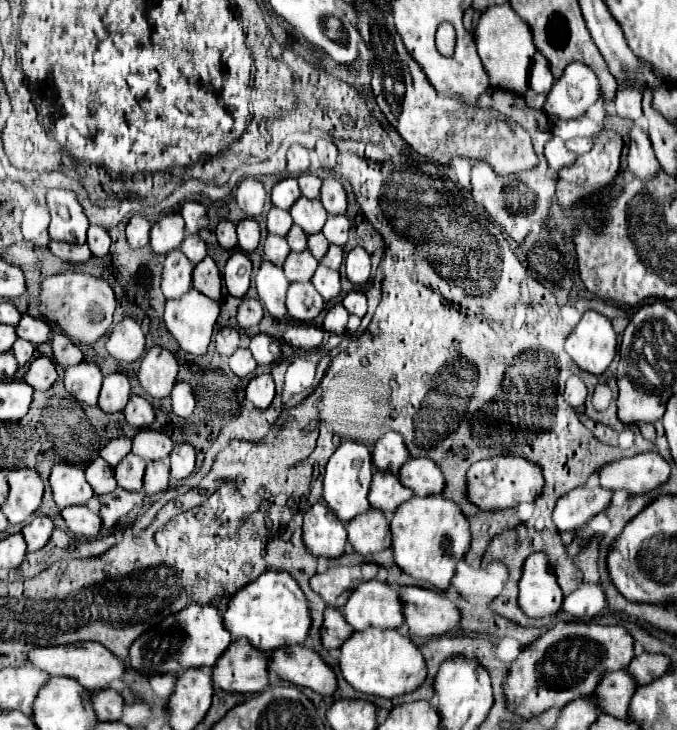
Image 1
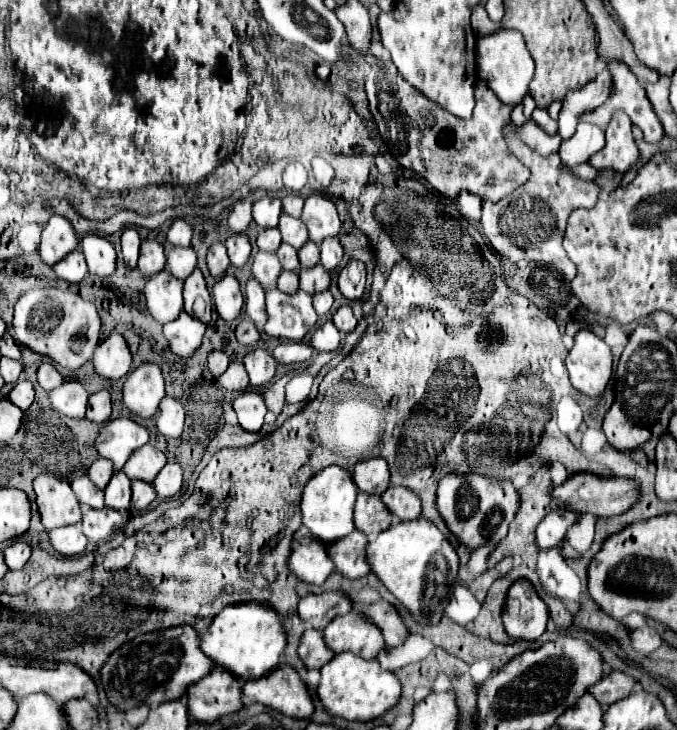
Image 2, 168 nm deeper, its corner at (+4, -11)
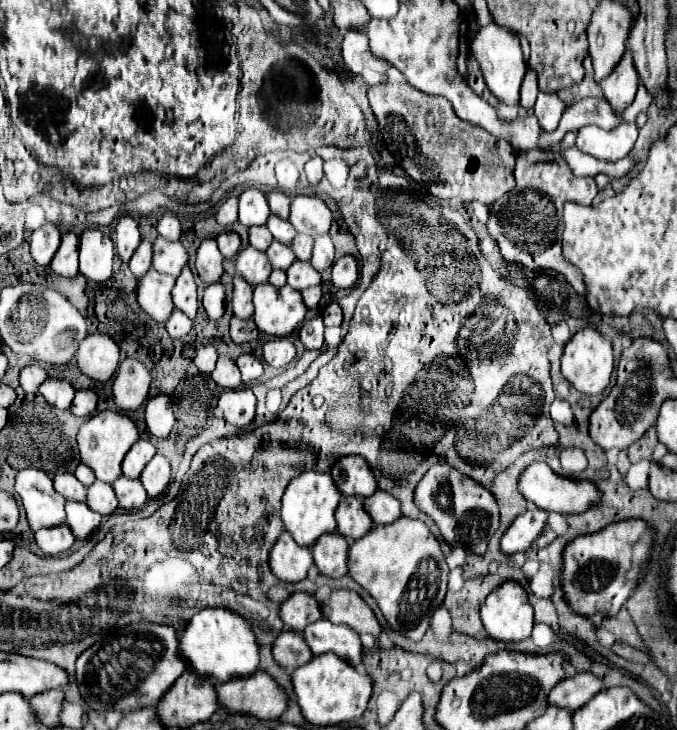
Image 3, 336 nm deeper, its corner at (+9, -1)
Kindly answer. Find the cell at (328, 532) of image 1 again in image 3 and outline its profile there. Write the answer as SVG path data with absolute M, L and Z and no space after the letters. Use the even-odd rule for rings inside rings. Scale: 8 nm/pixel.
M283 533L269 553L271 573L279 581L297 583L307 577L307 569L313 565L311 549L299 547L289 533Z

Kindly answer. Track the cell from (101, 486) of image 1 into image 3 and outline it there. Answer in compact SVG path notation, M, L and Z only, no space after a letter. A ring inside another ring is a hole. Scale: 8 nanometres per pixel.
M61 473L53 477L53 487L57 489L59 495L63 495L65 499L73 499L73 501L85 501L87 489L77 481L75 475L71 473Z

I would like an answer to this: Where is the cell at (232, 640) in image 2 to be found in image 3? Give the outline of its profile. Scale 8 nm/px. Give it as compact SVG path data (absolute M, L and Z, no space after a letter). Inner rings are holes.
M203 609L199 613L195 613L183 635L179 637L179 655L185 659L187 667L201 675L201 677L213 677L221 683L225 681L231 681L231 679L241 679L241 677L251 677L255 671L257 671L257 665L259 665L259 645L255 641L255 633L249 625L249 621L245 621L241 615L229 611L229 609Z

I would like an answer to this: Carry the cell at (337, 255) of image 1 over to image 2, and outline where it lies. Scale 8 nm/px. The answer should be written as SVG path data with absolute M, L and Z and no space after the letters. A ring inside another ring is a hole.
M310 267L300 271L300 289L306 293L316 293L316 291L326 291L330 287L330 273L322 267Z

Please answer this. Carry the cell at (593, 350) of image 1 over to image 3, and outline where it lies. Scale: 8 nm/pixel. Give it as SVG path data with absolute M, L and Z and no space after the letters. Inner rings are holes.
M585 327L579 329L569 343L563 349L563 359L561 359L561 373L563 377L579 391L585 395L599 395L605 391L605 387L611 381L613 373L613 347L611 341L605 339L597 329Z

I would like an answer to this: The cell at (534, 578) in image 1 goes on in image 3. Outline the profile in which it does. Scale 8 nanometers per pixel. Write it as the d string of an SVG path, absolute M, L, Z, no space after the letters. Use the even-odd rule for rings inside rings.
M507 581L497 587L481 605L481 621L487 635L495 641L523 641L533 629L533 607L529 605L527 591Z

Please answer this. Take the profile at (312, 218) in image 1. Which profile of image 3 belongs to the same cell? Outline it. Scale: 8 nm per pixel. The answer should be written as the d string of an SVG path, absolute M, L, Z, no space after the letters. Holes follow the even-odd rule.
M271 215L271 217L269 217L267 229L271 231L271 235L273 235L275 241L281 241L281 243L285 243L285 245L289 245L289 243L293 241L293 237L295 237L293 225L291 225L289 221L279 219L277 215Z

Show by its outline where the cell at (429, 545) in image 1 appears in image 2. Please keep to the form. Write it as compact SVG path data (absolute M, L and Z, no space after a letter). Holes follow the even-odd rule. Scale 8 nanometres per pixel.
M426 517L410 523L396 523L368 541L366 557L372 571L382 579L390 593L412 611L420 621L438 623L454 589L458 573L458 551L452 541Z

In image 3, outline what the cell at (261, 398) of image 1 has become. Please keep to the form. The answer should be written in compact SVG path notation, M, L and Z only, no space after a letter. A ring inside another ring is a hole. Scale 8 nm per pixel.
M251 389L225 391L219 397L217 409L231 425L247 427L253 423L253 417L255 417L255 395Z

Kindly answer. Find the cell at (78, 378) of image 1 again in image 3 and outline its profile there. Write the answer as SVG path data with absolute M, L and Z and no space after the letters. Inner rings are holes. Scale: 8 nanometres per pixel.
M45 379L43 385L39 387L39 393L55 409L69 409L71 401L75 397L73 385L69 381L65 381L65 379Z

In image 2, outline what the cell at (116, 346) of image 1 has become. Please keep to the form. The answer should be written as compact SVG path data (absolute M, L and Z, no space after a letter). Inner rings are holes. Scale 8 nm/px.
M122 335L104 339L94 351L94 369L98 375L118 381L122 379L132 365L132 351Z

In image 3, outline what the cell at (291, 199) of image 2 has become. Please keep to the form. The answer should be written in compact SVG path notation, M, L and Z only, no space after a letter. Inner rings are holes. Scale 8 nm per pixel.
M279 191L267 193L267 203L269 203L273 215L277 215L277 217L281 217L281 219L287 219L287 217L289 217L289 205L291 205L289 195L279 193Z

